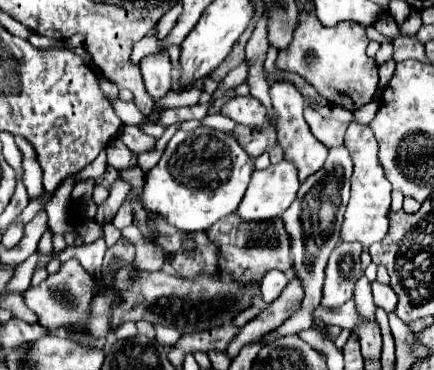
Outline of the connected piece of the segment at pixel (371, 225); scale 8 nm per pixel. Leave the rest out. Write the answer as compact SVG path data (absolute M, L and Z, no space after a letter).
M351 123L345 133L345 147L351 153L355 171L351 175L351 199L343 221L343 241L357 241L365 249L387 235L387 213L391 205L391 183L383 175L383 167L377 159L377 143L367 125Z

